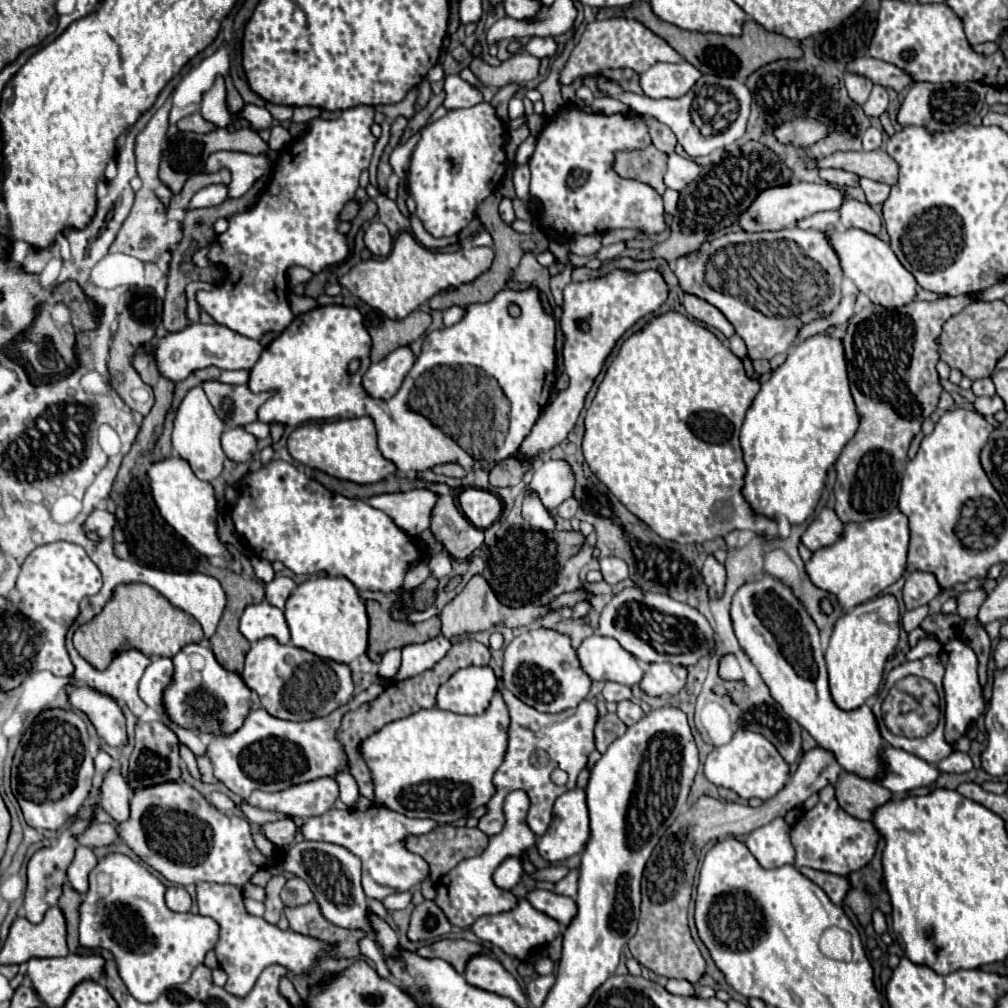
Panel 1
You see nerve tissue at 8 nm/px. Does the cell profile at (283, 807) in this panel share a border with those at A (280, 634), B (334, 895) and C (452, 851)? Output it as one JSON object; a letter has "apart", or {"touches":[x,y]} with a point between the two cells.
{"A":"apart","B":"apart","C":"apart"}

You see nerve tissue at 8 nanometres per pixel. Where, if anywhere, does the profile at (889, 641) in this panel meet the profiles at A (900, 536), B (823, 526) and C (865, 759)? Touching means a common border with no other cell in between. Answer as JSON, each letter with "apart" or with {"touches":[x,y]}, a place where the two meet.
{"A":{"touches":[863,602]},"B":"apart","C":{"touches":[830,689]}}

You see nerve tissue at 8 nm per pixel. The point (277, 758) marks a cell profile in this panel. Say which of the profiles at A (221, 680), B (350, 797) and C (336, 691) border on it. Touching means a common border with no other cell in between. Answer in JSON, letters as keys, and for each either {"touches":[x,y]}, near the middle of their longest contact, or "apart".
{"A":{"touches":[236,729]},"B":{"touches":[339,772]},"C":{"touches":[303,720]}}

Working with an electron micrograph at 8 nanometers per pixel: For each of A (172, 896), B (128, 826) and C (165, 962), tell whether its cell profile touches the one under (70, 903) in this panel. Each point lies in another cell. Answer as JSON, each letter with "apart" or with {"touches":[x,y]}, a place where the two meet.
{"A":"apart","B":"apart","C":{"touches":[79,922]}}

